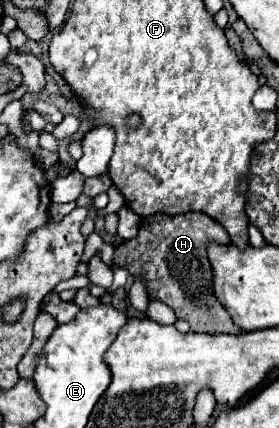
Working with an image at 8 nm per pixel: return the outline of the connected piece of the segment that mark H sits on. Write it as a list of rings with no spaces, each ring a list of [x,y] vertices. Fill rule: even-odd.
[[[191,211],[183,215],[163,215],[155,213],[141,219],[139,233],[115,247],[115,257],[111,267],[123,267],[133,277],[147,281],[149,299],[163,301],[169,305],[179,319],[187,319],[191,331],[195,333],[233,333],[239,335],[241,329],[231,321],[225,307],[221,307],[213,295],[211,287],[211,267],[207,261],[207,243],[217,241],[229,245],[227,231],[209,215]]]

